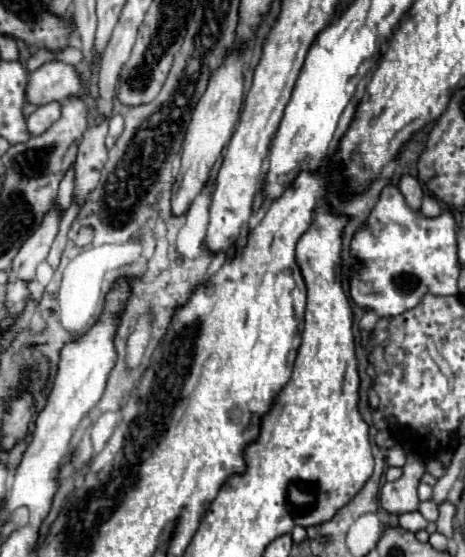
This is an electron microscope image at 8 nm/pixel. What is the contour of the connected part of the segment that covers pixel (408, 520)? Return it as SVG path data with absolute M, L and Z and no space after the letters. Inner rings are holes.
M420 512L400 516L400 528L408 530L408 532L416 532L416 530L420 530L420 528L424 526L424 524L420 524L420 522L426 522L426 520L424 520L424 516L422 516Z

